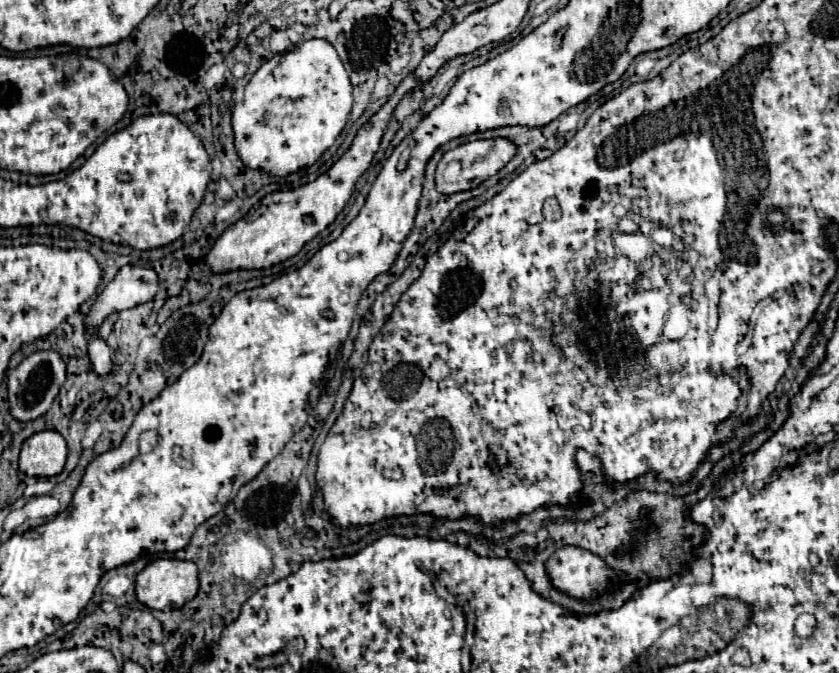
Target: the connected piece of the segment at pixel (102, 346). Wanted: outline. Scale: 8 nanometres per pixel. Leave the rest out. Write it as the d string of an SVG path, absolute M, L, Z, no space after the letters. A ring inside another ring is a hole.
M93 337L89 341L89 359L91 359L91 369L97 375L109 375L113 371L113 361L111 361L111 351L103 339Z

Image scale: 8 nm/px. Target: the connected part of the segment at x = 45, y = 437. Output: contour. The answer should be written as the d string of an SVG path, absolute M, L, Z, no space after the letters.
M59 431L33 433L21 447L19 469L29 477L51 477L63 471L67 445Z

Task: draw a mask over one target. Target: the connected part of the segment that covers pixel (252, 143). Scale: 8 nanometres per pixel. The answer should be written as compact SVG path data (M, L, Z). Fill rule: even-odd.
M309 39L265 61L245 85L243 101L235 103L235 147L243 163L271 175L289 175L313 165L343 131L353 105L353 85L335 51L325 39Z

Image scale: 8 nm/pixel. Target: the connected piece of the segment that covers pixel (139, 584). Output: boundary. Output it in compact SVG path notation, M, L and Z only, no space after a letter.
M157 559L145 565L143 571L135 577L137 599L149 609L159 609L159 611L183 607L187 601L191 601L197 595L197 589L199 589L199 577L197 577L197 565L193 561Z

